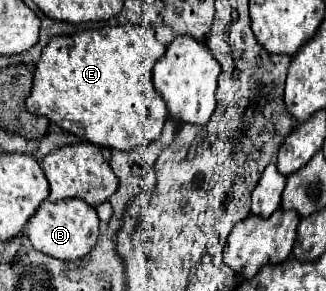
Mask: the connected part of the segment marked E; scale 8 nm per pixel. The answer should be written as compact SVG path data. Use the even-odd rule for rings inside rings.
M116 25L102 27L70 37L54 37L42 51L42 57L34 71L34 87L26 99L26 107L34 115L48 117L52 123L62 123L64 131L90 141L96 147L110 147L130 151L134 147L156 141L168 119L166 103L154 91L152 69L154 63L166 53L166 47L156 39L154 27L140 25Z

